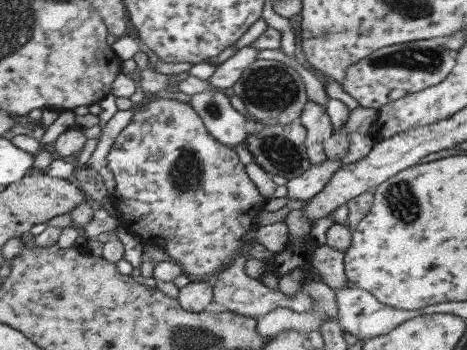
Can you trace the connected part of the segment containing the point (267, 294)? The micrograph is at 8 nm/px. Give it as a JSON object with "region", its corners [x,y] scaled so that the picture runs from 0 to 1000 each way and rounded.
{"region":[[[546,683],[529,689],[518,711],[516,726],[503,734],[493,760],[478,777],[471,777],[456,794],[452,809],[454,860],[473,869],[482,886],[490,891],[512,894],[514,900],[529,900],[546,911],[563,903],[570,891],[585,886],[589,877],[617,880],[621,889],[647,894],[655,886],[668,883],[668,851],[640,823],[632,843],[610,849],[597,826],[576,826],[565,817],[555,797],[533,794],[522,780],[525,731],[533,709],[544,697]]]}

